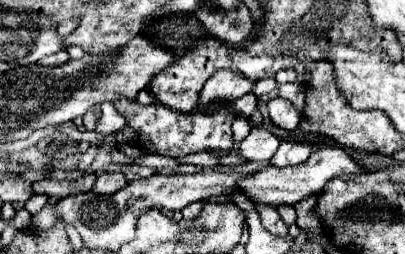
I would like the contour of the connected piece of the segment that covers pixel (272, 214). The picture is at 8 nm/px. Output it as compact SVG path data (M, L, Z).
M256 206L258 214L260 214L260 220L262 220L262 226L272 232L272 234L278 234L278 236L288 236L288 226L282 222L282 218L278 216L276 208L272 206Z

